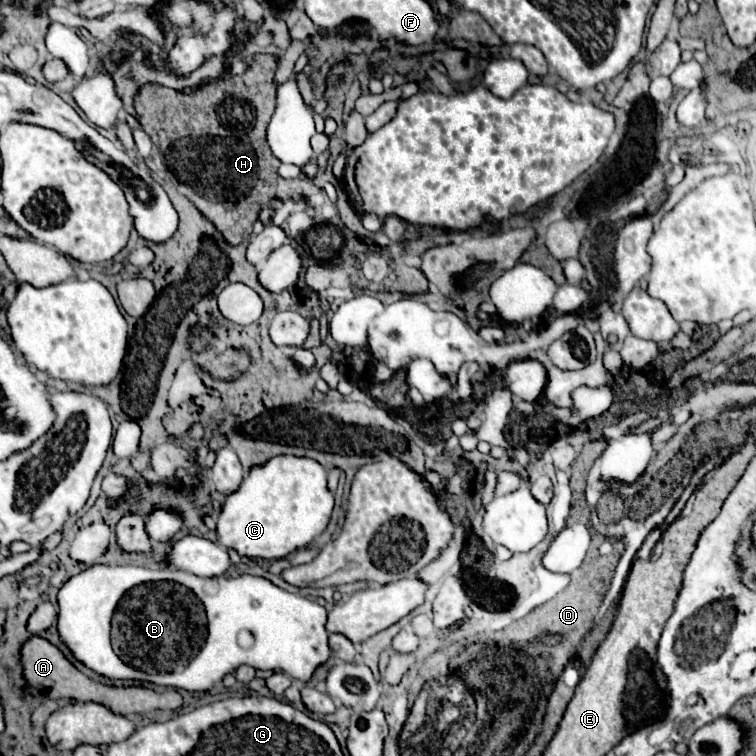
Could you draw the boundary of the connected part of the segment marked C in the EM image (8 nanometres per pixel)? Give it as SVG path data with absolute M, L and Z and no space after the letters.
M276 456L266 466L254 468L244 478L238 492L226 498L218 516L218 538L240 556L264 560L284 558L298 548L306 548L328 526L334 496L326 486L326 470L310 458Z

